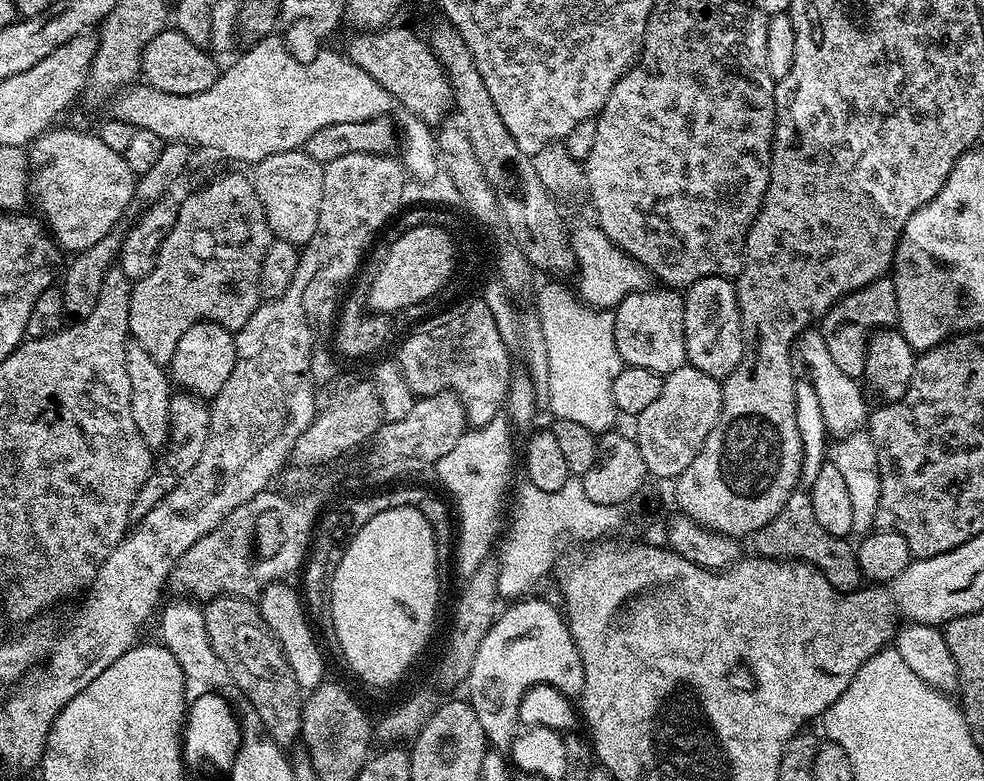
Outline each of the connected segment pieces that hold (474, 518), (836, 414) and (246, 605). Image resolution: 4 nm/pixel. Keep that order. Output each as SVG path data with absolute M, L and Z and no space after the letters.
M507 415L496 416L486 426L472 428L465 432L462 438L458 438L454 450L450 450L450 454L442 454L442 458L434 465L434 471L440 475L445 490L456 499L458 532L464 536L464 552L456 548L454 556L456 560L464 556L464 564L459 568L461 573L471 574L476 571L479 564L485 563L487 556L484 555L491 550L492 543L496 540L496 531L500 528L500 511L504 508L504 487L507 486L508 475L512 472L511 430L513 431Z
M815 327L805 328L798 337L798 360L804 363L808 371L808 380L812 383L812 392L816 395L816 404L820 407L820 416L824 424L833 432L833 437L848 436L851 432L861 431L867 425L870 404L864 401L865 389L859 388L857 377L844 373L834 366L834 358L826 346L824 336Z
M216 596L203 609L206 634L210 634L214 654L222 658L238 690L258 710L258 718L262 718L262 726L266 726L273 742L282 749L291 749L291 744L301 739L302 689L294 682L294 670L290 670L272 631L260 617L259 607L242 596Z

